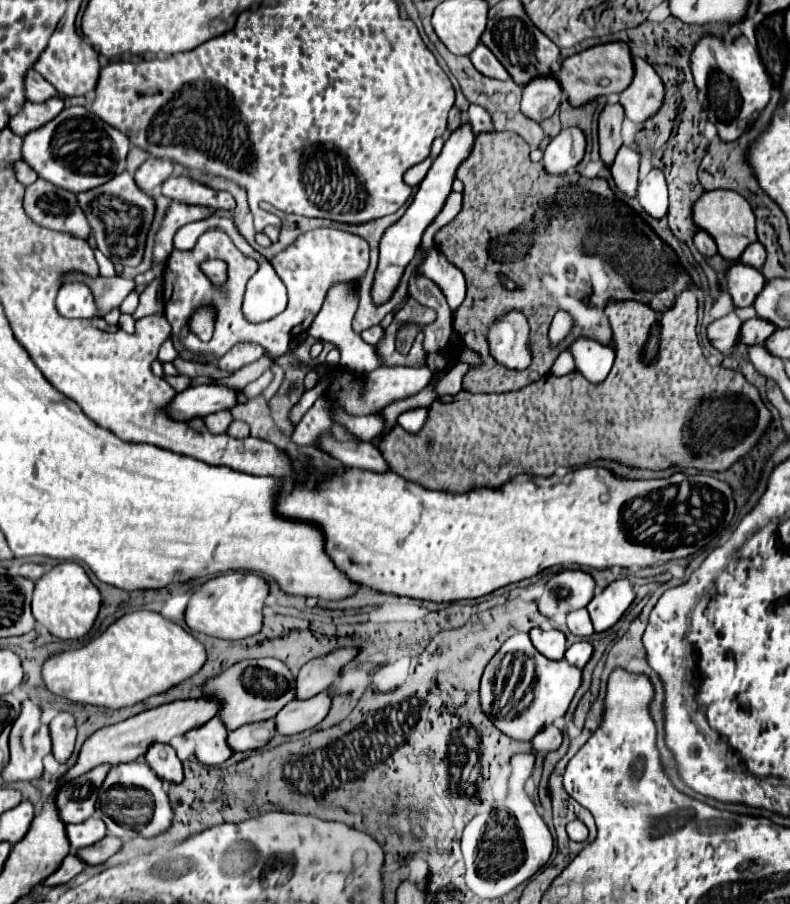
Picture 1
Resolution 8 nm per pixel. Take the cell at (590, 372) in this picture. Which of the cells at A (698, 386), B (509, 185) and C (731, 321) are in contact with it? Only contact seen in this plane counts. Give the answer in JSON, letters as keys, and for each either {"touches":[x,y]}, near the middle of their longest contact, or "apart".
{"A":{"touches":[608,373]},"B":{"touches":[589,339]},"C":"apart"}

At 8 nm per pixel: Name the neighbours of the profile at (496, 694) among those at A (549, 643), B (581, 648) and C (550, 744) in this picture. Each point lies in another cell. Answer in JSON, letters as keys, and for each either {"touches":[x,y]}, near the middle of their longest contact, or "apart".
{"A":{"touches":[548,658]},"B":{"touches":[571,664]},"C":{"touches":[539,732]}}

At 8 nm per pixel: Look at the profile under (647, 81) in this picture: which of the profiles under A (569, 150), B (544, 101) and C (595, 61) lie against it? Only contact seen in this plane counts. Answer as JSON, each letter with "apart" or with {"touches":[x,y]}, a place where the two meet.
{"A":"apart","B":"apart","C":{"touches":[632,77]}}

